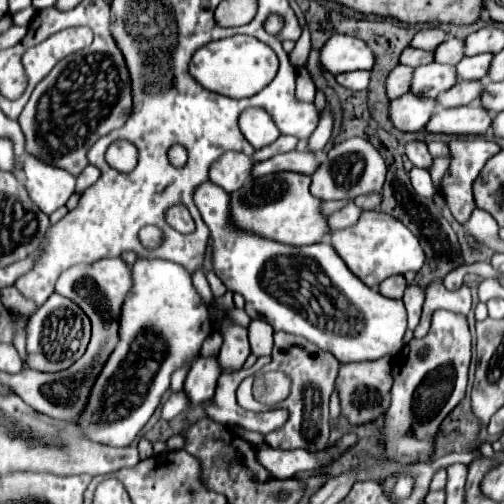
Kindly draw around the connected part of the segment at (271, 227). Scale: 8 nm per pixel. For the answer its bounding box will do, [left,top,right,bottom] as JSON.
[230,172,332,246]

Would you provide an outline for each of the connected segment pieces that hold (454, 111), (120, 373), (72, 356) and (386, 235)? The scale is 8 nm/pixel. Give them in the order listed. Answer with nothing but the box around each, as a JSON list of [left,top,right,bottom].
[[426,104,494,134],[78,258,214,446],[26,294,90,372],[332,212,424,290]]

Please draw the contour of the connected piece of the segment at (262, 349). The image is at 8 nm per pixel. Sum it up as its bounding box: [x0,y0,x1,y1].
[248,320,272,356]

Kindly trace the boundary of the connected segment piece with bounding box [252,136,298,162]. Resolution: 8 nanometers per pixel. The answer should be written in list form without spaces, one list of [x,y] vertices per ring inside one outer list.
[[[280,136],[280,138],[278,138],[276,142],[272,142],[270,146],[262,148],[262,150],[256,150],[254,156],[252,156],[252,160],[254,160],[254,162],[268,160],[268,158],[272,158],[272,156],[276,156],[276,154],[284,154],[284,152],[294,150],[296,144],[298,144],[298,138],[296,138],[296,136]]]

